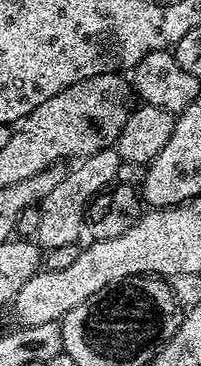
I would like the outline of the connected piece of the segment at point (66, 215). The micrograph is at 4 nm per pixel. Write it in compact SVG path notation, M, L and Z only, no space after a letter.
M108 148L88 158L78 159L72 165L75 167L64 173L57 188L53 188L53 192L49 192L49 196L45 196L38 205L41 228L37 228L34 237L40 247L47 250L65 248L65 244L76 244L80 241L79 237L84 237L87 206L100 190L108 189L116 181L119 164L119 153L114 148Z

